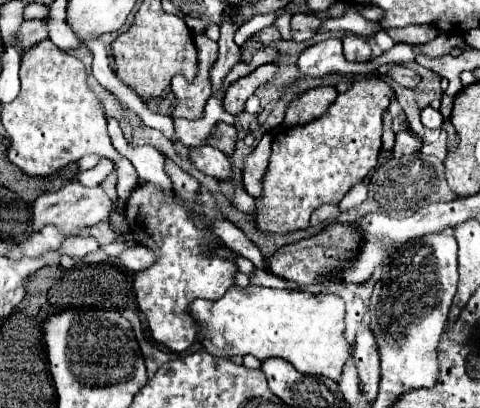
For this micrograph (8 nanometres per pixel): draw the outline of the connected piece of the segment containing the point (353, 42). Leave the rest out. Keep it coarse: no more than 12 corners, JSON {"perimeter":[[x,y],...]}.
{"perimeter":[[346,36],[344,56],[348,62],[368,62],[370,46],[364,38]]}

